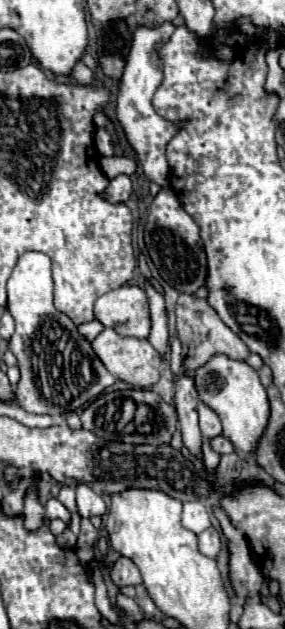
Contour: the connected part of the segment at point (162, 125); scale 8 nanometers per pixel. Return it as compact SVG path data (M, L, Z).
M164 22L156 28L138 26L134 30L132 48L130 48L126 68L120 78L120 86L118 86L118 96L116 96L116 118L122 124L124 134L132 146L132 150L136 152L144 174L160 186L168 184L170 168L168 168L168 162L164 156L164 148L166 148L168 140L176 134L176 126L168 124L168 120L164 120L162 116L156 114L156 110L152 106L152 96L162 80L162 70L158 64L158 48L160 48L160 44L164 44L164 40L168 40L172 36L172 32L174 32L172 22Z

